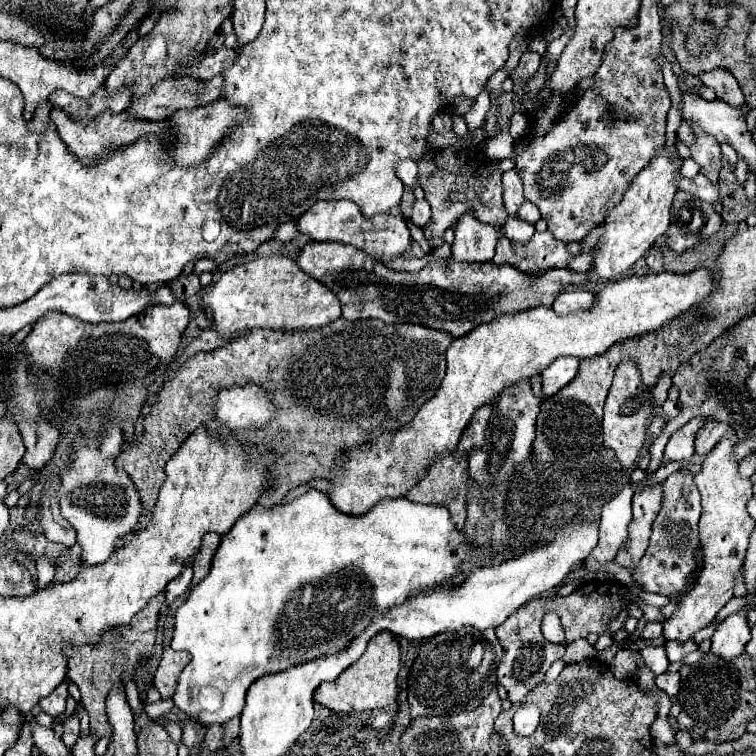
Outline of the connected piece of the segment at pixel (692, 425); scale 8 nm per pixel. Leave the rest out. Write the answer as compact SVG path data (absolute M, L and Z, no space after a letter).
M696 416L692 420L688 420L682 428L678 428L668 444L666 444L666 450L664 450L664 458L666 460L684 460L684 458L690 458L694 454L694 440L696 440L696 434L700 430L700 426L704 422L708 422L710 418L706 416Z

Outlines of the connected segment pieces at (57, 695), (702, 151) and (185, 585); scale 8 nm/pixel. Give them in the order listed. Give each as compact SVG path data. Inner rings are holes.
M62 682L60 686L56 686L52 690L50 696L40 700L40 708L46 714L50 714L52 718L56 718L56 716L60 716L66 710L66 696L68 696L68 686L66 686L66 682Z
M694 130L694 134L696 134L696 144L690 150L692 150L692 158L700 164L700 168L704 170L704 168L720 162L720 158L722 158L720 144L712 136L702 134L698 130Z
M185 566L181 574L168 583L165 588L167 605L170 605L178 596L181 596L189 589L192 577L192 568Z

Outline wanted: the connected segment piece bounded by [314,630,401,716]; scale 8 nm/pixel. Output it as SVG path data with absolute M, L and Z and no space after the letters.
M384 630L368 642L366 652L356 660L356 664L344 670L334 682L322 682L314 694L314 700L342 716L394 705L399 695L398 672L400 672L400 667L400 644L392 632Z

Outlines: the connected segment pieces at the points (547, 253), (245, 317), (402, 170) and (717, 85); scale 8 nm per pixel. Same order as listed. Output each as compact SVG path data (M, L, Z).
M536 232L528 244L510 242L504 234L496 244L494 264L510 264L522 272L536 274L548 268L566 268L572 256L566 250L566 244L556 240L552 232Z
M282 254L254 258L222 272L212 288L206 288L202 306L212 308L212 320L220 336L246 328L310 330L340 318L338 298L324 284L302 272L296 260Z
M402 160L398 164L398 170L396 170L398 178L410 186L410 188L416 188L418 186L418 164L414 160Z
M724 68L701 74L699 78L703 84L710 86L716 92L716 98L728 102L730 106L742 106L744 104L744 94L740 90L740 84Z

